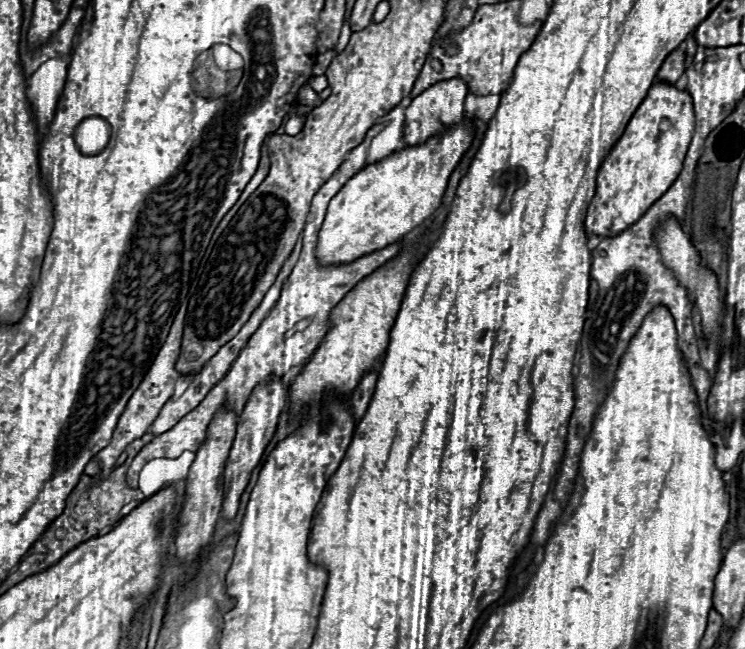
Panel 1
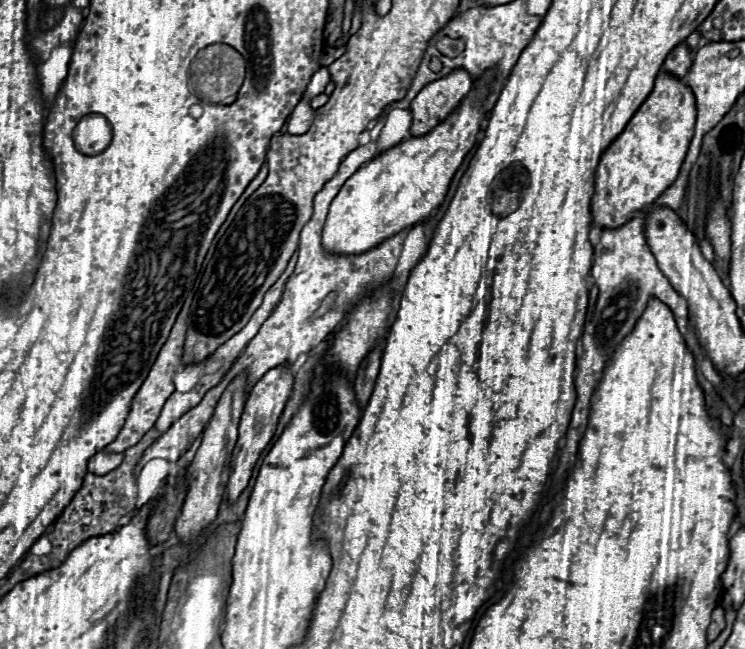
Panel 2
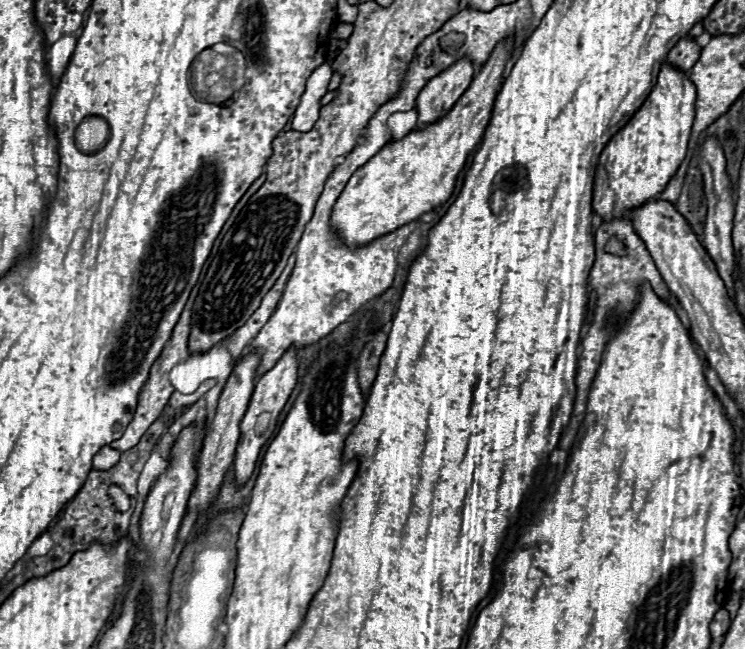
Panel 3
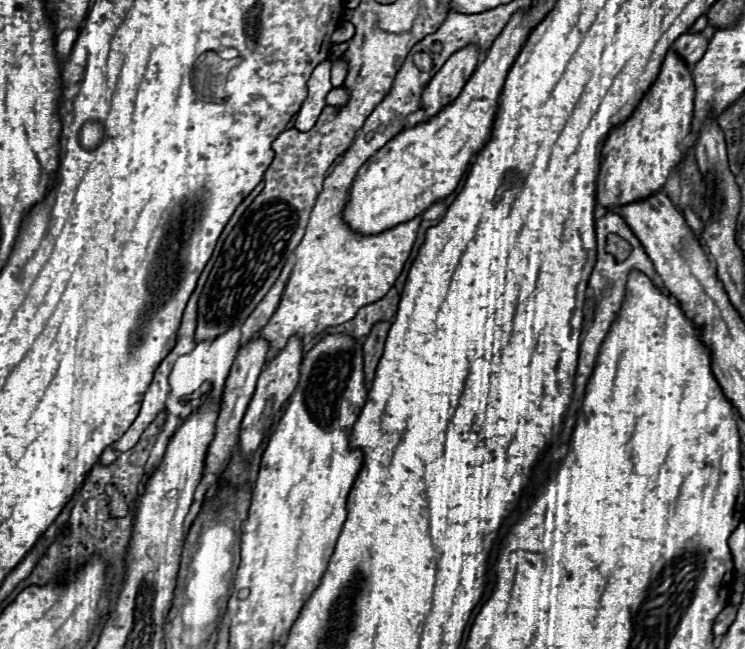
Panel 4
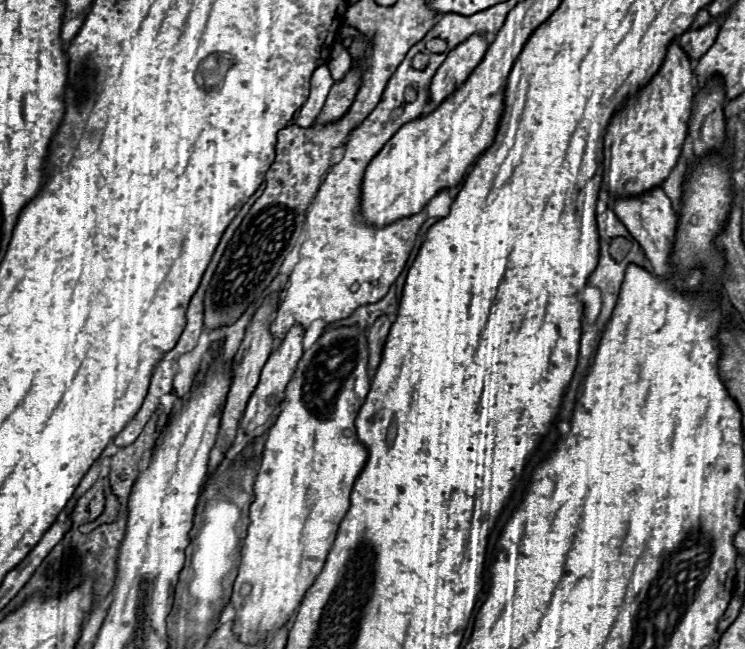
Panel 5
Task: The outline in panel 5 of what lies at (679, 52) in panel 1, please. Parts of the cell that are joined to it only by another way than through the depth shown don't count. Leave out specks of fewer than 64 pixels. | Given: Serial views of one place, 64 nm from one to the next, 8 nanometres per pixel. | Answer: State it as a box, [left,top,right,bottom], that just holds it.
[680,18,722,58]

